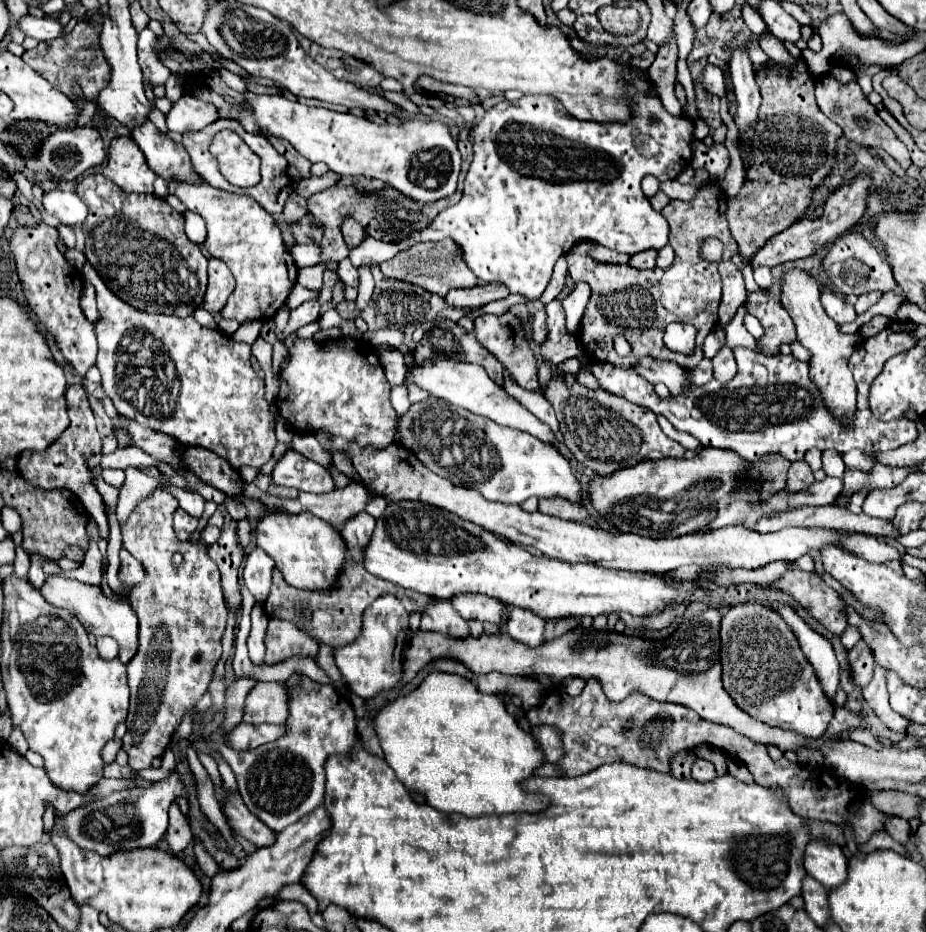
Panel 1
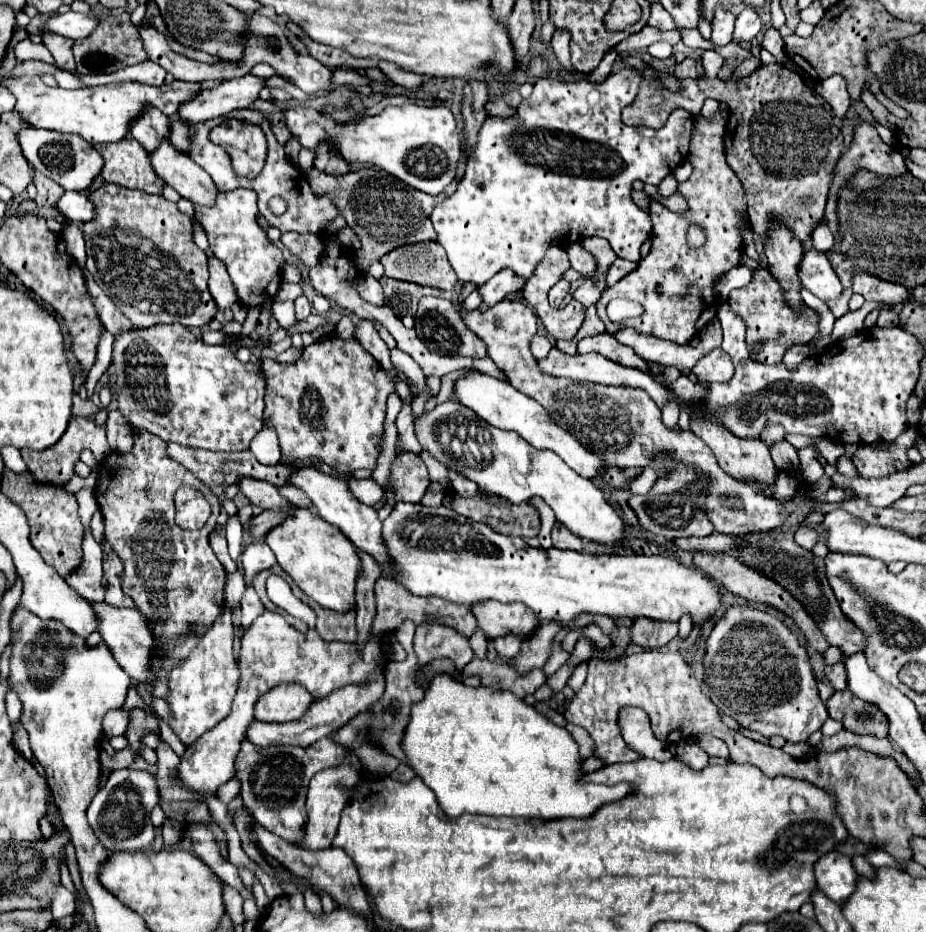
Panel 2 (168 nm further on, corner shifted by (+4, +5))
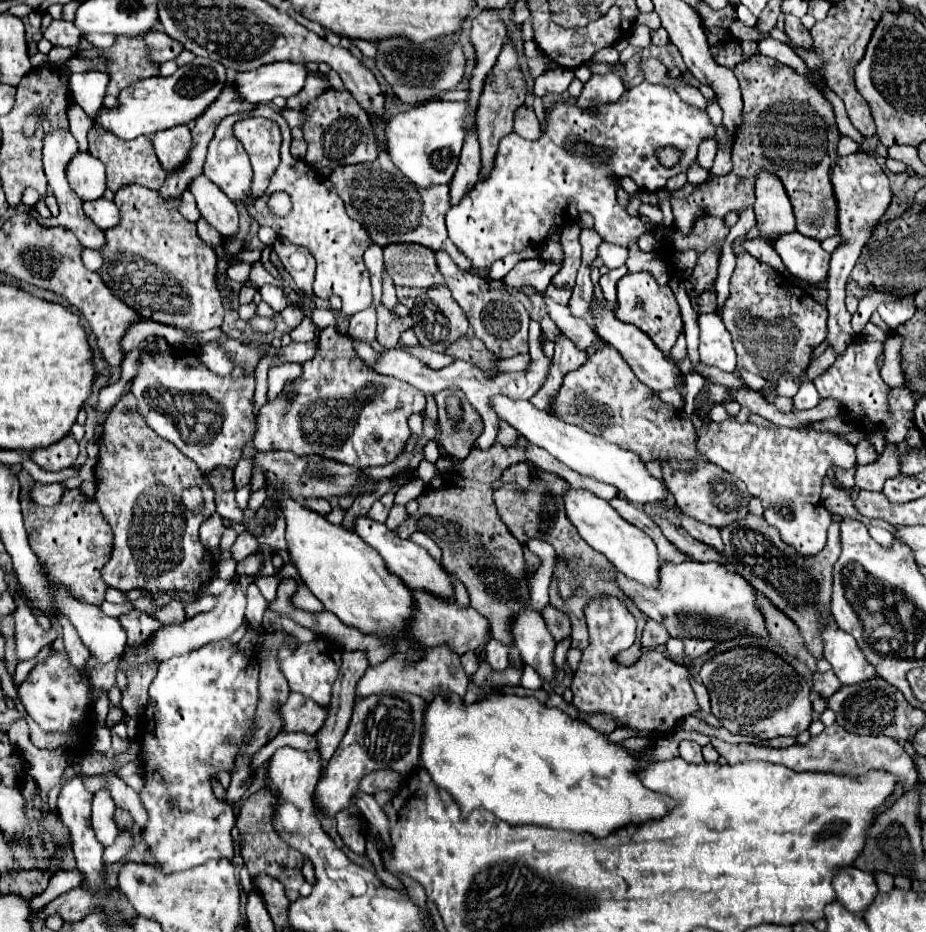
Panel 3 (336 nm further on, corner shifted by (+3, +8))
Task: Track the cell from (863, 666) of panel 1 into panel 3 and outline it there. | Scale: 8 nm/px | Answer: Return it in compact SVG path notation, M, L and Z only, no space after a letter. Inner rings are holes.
M826 671L826 673L816 673L814 675L814 691L828 699L832 693L836 693L842 687L842 683L838 683L838 677L834 675L834 671Z

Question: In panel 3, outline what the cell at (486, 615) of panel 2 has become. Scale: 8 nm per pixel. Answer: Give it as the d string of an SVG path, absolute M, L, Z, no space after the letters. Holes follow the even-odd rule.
M532 609L520 611L520 615L512 623L512 637L514 645L522 653L524 663L536 669L536 673L546 683L552 683L556 677L556 665L554 665L556 641L550 635L542 615Z

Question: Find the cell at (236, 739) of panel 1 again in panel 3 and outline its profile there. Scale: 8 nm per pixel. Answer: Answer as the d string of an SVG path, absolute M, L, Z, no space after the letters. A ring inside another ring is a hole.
M426 647L426 655L414 665L406 667L404 655L396 653L388 657L384 663L376 667L368 667L364 677L358 681L356 695L366 697L372 693L384 693L384 691L404 691L404 693L414 693L422 697L426 703L432 703L436 697L448 699L452 693L464 699L466 687L468 687L468 677L460 665L460 655L454 655L454 651L448 651L446 647Z

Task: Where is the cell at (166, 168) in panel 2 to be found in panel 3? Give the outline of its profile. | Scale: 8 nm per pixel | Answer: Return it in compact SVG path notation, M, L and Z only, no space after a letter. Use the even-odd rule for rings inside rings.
M200 175L192 181L190 191L196 197L202 217L224 237L232 239L238 233L238 211L236 205L206 177Z

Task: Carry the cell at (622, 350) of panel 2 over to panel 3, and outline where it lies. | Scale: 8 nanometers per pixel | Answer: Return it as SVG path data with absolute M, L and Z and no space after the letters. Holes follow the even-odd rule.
M540 293L540 295L544 297L544 303L546 303L546 309L548 309L550 319L558 325L558 329L560 329L578 349L594 351L596 347L602 347L602 345L604 345L604 343L598 339L598 335L594 333L594 329L592 329L584 319L574 317L566 305L554 303L546 293Z

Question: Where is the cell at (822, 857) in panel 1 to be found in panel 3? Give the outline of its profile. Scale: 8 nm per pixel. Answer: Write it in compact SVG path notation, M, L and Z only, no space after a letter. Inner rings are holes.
M846 867L834 877L834 891L838 901L852 913L862 915L878 895L874 875L856 867Z

